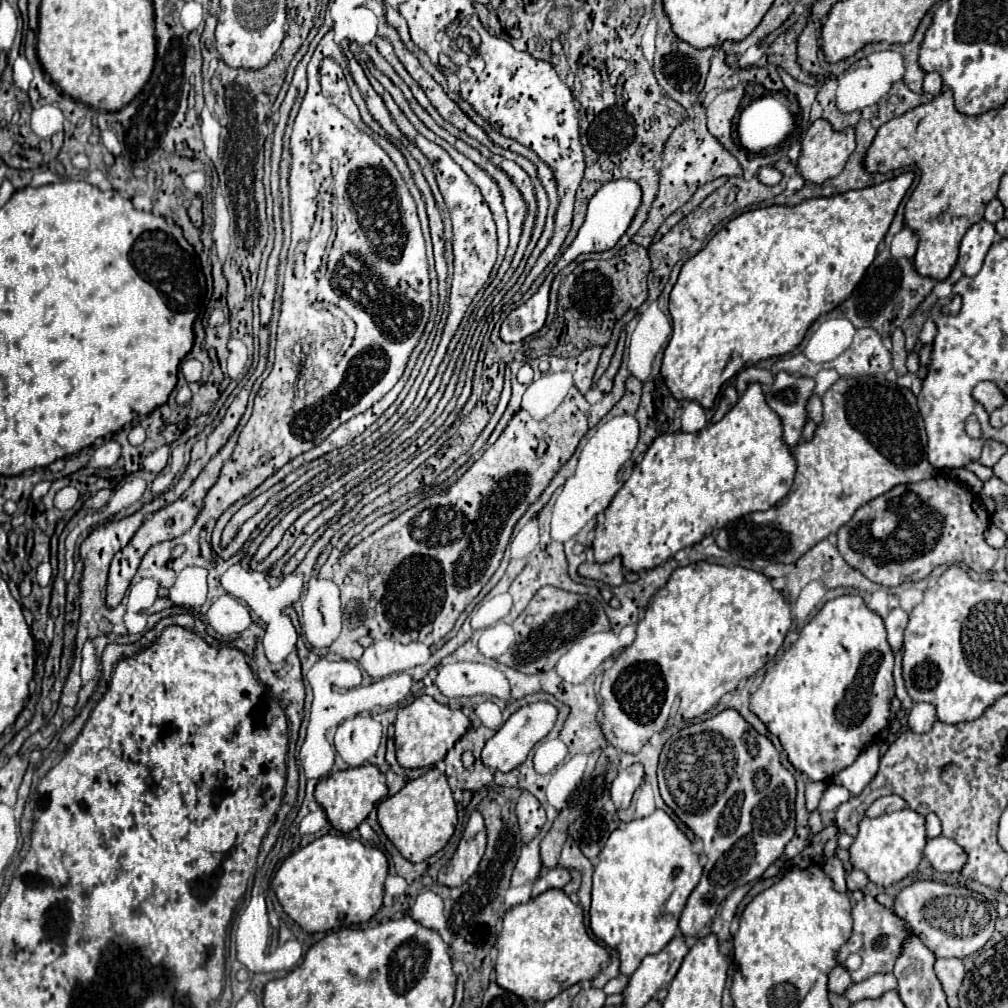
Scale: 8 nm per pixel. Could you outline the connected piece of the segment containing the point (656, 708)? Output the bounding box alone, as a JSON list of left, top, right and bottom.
[600,562,790,754]

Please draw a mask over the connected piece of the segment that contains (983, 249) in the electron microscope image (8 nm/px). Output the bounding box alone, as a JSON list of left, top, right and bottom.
[958,220,998,276]

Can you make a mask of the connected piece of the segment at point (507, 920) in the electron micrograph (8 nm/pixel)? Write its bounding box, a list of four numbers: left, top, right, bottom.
[496,890,608,1002]

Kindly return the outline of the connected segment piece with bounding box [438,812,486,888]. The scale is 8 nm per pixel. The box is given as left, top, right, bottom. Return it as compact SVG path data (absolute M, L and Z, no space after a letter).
M472 812L464 836L446 866L438 872L438 884L442 886L462 886L476 870L486 848L486 828L480 812Z

